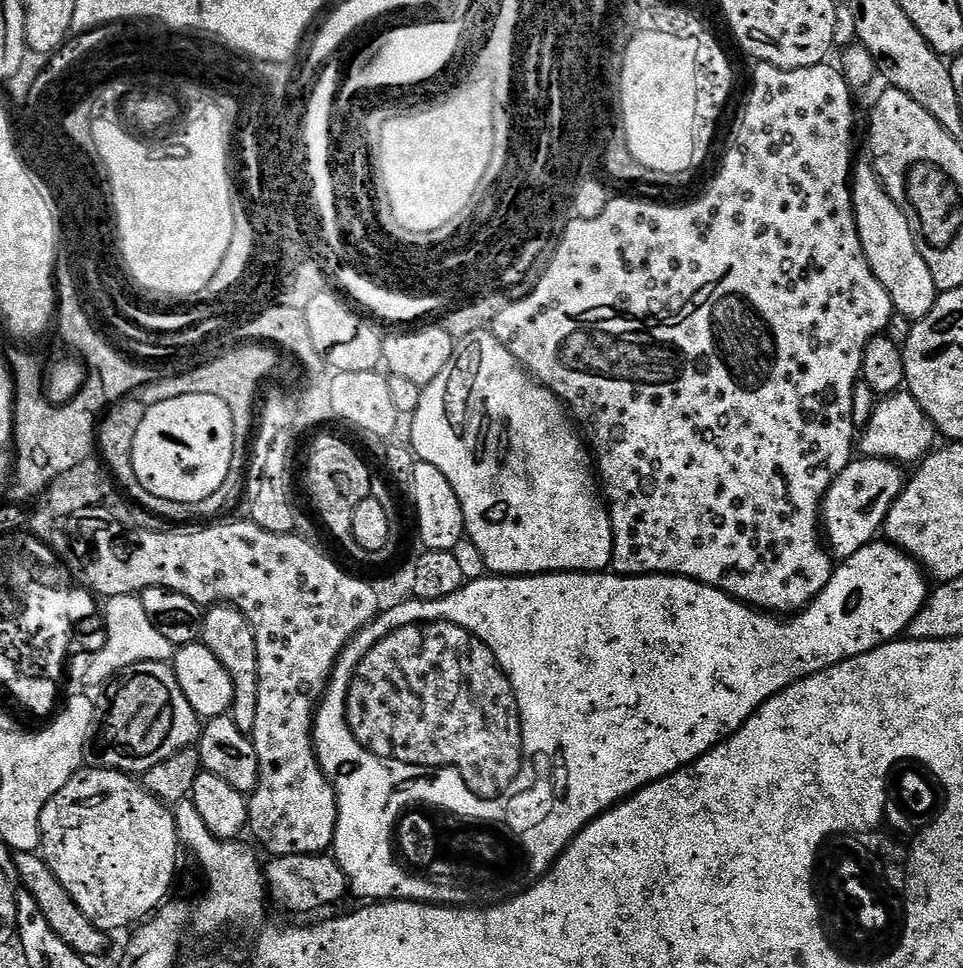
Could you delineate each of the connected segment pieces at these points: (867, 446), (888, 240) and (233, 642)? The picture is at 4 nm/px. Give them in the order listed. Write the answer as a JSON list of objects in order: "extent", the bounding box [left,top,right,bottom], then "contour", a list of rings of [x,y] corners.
[{"extent":[858,390,938,465],"contour":[[[907,390],[892,393],[875,405],[868,427],[863,429],[858,440],[865,457],[873,460],[890,460],[901,465],[915,465],[933,451],[932,443],[938,440],[938,433],[932,419],[922,410],[912,393]]]},{"extent":[852,163,938,322],"contour":[[[857,163],[854,168],[852,209],[856,211],[856,225],[862,238],[862,246],[878,282],[890,294],[893,309],[899,315],[915,322],[920,320],[936,304],[938,289],[926,258],[922,258],[913,221],[903,207],[892,201],[893,197],[880,183],[871,163]]]},{"extent":[202,604,258,733],"contour":[[[231,604],[209,607],[204,614],[202,642],[214,654],[232,679],[232,707],[230,715],[238,730],[251,733],[258,714],[258,646],[250,622]]]}]

